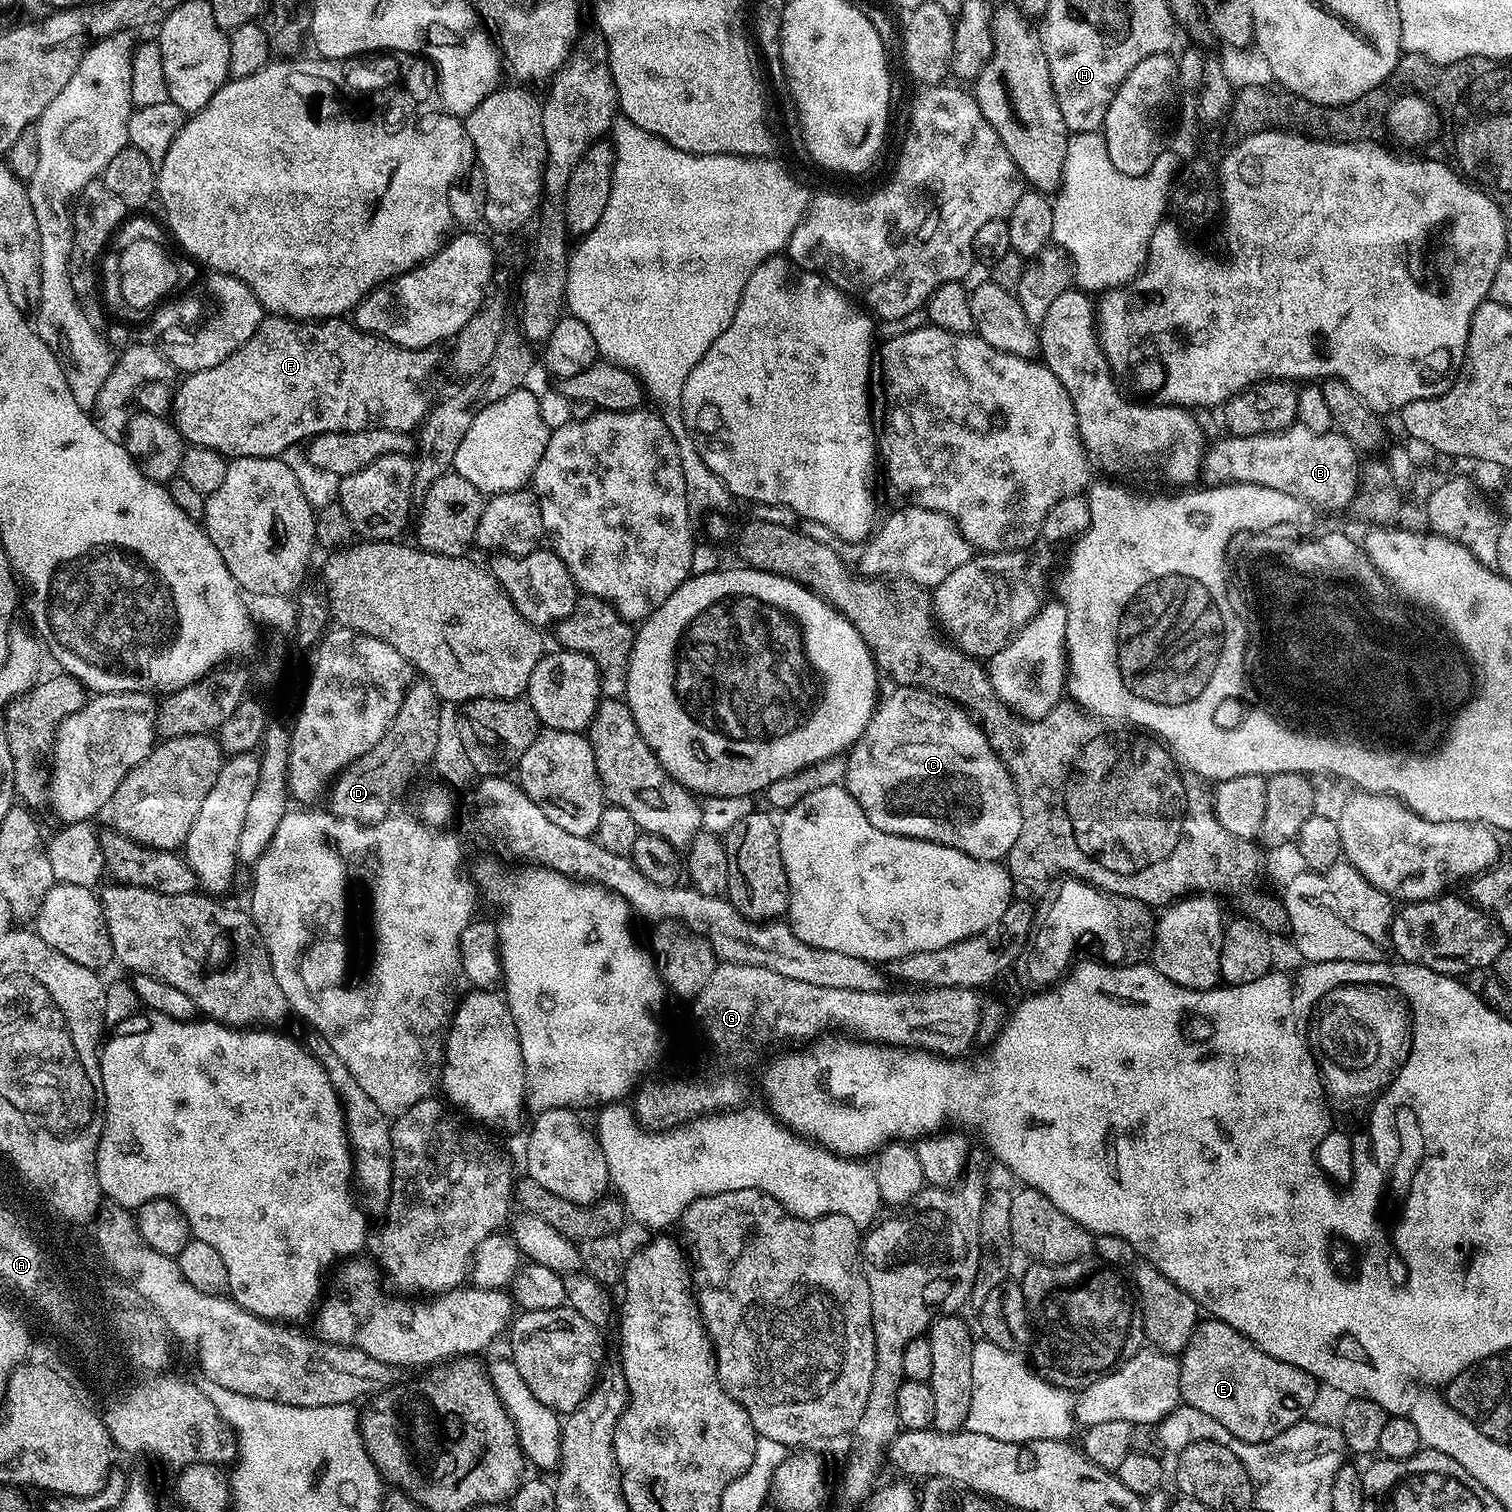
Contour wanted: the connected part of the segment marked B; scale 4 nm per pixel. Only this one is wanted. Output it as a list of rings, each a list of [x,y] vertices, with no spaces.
[[[1299,422],[1291,428],[1280,432],[1267,432],[1264,436],[1233,436],[1225,435],[1225,440],[1211,441],[1204,453],[1202,480],[1205,485],[1219,486],[1222,484],[1261,484],[1270,490],[1282,490],[1282,494],[1294,494],[1311,504],[1313,509],[1325,508],[1328,512],[1336,512],[1339,508],[1347,509],[1356,497],[1360,482],[1361,461],[1356,460],[1357,449],[1340,432],[1311,432]]]

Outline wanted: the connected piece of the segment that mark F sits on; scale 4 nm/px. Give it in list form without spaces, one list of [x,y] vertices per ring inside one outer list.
[[[265,315],[263,322],[254,330],[250,339],[230,358],[218,362],[218,366],[210,366],[210,370],[194,372],[183,377],[180,388],[175,389],[172,398],[172,410],[170,420],[175,425],[177,432],[189,445],[198,448],[209,448],[215,452],[220,452],[225,458],[235,458],[237,456],[271,456],[279,457],[280,452],[287,450],[291,444],[307,441],[314,436],[321,436],[327,432],[357,432],[367,428],[389,428],[399,432],[411,433],[419,429],[424,423],[424,418],[428,414],[430,399],[424,393],[424,383],[432,376],[432,371],[436,368],[435,351],[432,348],[400,348],[396,344],[391,344],[382,336],[371,336],[355,323],[344,318],[333,318],[330,320],[292,320],[289,316]]]

